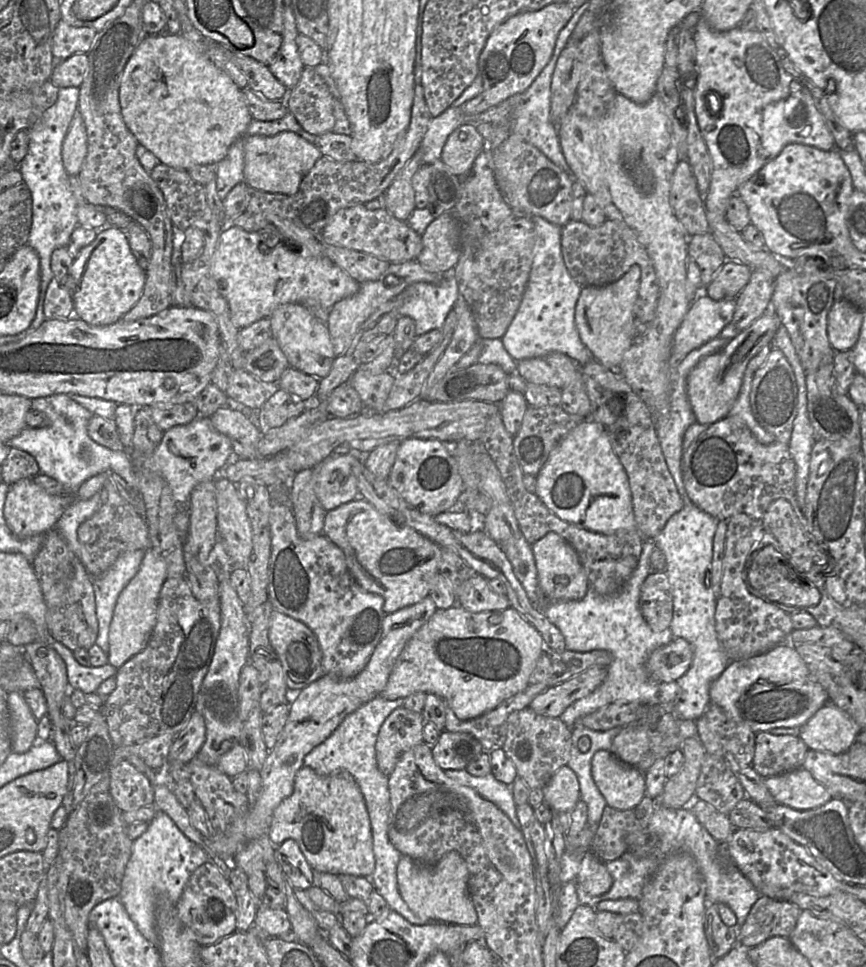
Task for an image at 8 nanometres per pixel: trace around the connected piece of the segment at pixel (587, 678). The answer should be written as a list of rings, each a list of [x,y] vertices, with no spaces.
[[[591,667],[538,694],[530,703],[535,713],[547,717],[559,717],[567,707],[586,697],[606,679],[607,667]]]

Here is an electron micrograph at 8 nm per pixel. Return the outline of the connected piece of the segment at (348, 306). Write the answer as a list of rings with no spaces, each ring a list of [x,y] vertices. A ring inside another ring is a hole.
[[[416,260],[390,263],[386,271],[373,281],[360,283],[358,291],[347,298],[336,302],[330,309],[326,326],[328,328],[335,356],[339,356],[348,348],[361,324],[383,303],[401,293],[407,286],[415,282],[438,284],[443,273],[425,270]]]

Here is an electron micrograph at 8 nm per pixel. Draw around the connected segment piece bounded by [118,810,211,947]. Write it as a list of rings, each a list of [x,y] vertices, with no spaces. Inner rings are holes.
[[[157,810],[147,830],[133,840],[131,856],[121,881],[118,898],[143,936],[158,947],[156,907],[160,899],[177,904],[191,874],[211,859],[161,810]]]

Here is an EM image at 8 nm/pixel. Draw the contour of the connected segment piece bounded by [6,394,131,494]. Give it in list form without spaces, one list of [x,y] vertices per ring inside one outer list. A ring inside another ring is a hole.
[[[54,394],[32,399],[31,408],[46,416],[45,425],[39,428],[26,426],[6,444],[29,453],[35,458],[41,474],[59,481],[69,494],[73,494],[86,480],[97,474],[116,471],[116,468],[131,468],[128,451],[111,450],[97,444],[88,434],[88,423],[93,415],[114,421],[118,405],[113,401],[79,394]]]

